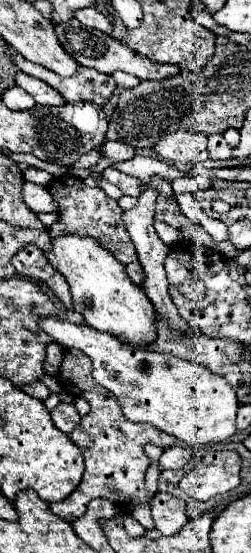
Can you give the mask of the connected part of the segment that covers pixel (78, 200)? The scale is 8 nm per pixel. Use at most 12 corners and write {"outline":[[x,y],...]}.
{"outline":[[54,177],[50,237],[96,239],[140,287],[144,271],[122,219],[102,189]]}

